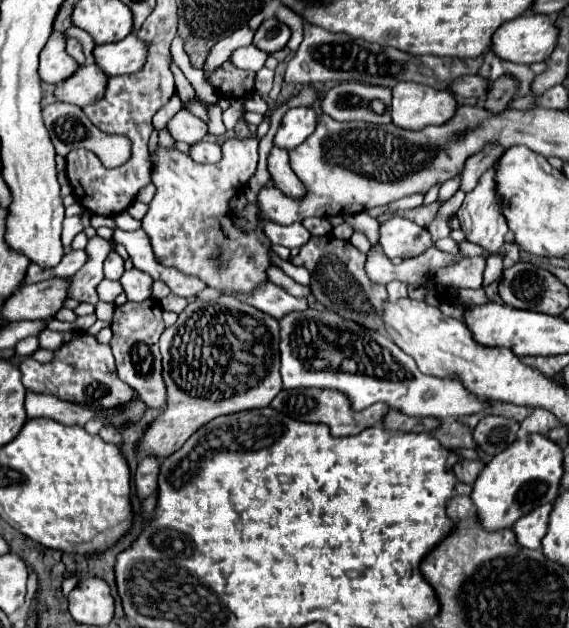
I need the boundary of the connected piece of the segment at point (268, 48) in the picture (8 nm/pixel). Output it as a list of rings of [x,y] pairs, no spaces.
[[[267,19],[255,31],[253,45],[271,55],[275,51],[281,51],[287,45],[289,37],[291,37],[291,31],[285,23],[281,23],[279,19]]]

